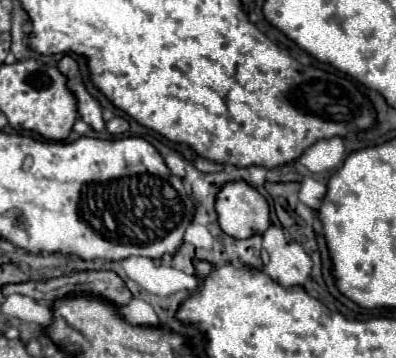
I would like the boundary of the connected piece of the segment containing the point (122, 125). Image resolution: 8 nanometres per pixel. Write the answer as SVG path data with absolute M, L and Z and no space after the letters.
M114 117L106 123L106 131L112 133L112 135L120 135L120 133L126 133L130 129L128 121L124 117Z

